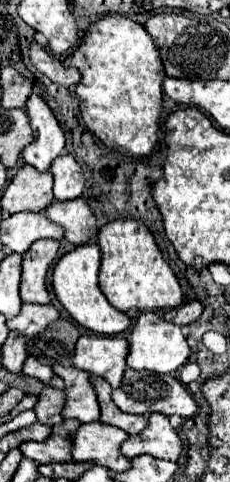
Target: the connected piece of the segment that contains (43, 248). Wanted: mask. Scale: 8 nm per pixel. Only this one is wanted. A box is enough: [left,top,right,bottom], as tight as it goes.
[20,239,58,303]

